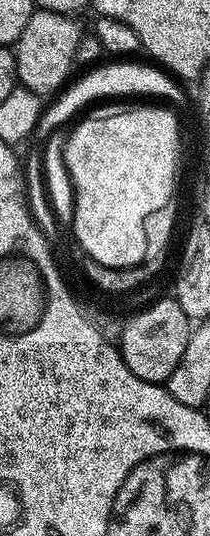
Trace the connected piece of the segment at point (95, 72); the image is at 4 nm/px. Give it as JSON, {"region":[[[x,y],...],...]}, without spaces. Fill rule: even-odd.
{"region":[[[108,61],[108,64],[105,62],[103,65],[96,65],[85,70],[81,74],[84,76],[77,83],[75,81],[69,82],[45,106],[44,114],[40,117],[40,123],[36,126],[35,138],[40,141],[46,140],[48,135],[61,130],[67,119],[73,118],[72,120],[75,120],[81,114],[79,111],[87,103],[94,102],[95,99],[124,99],[127,95],[149,95],[152,98],[149,100],[152,101],[167,101],[169,104],[183,101],[184,91],[180,88],[183,86],[169,72],[148,61],[143,61],[144,63],[132,62],[136,61]],[[164,99],[169,99],[169,101]]]}

